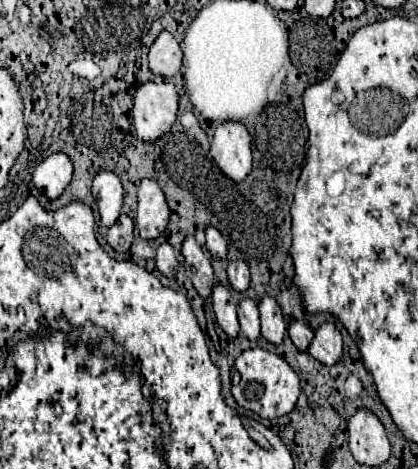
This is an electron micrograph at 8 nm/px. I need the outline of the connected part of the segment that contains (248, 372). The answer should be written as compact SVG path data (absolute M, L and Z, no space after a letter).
M254 347L240 353L240 357L236 359L232 369L232 397L240 407L256 411L266 419L274 419L290 413L296 405L298 395L300 379L280 355L274 355L262 347Z

